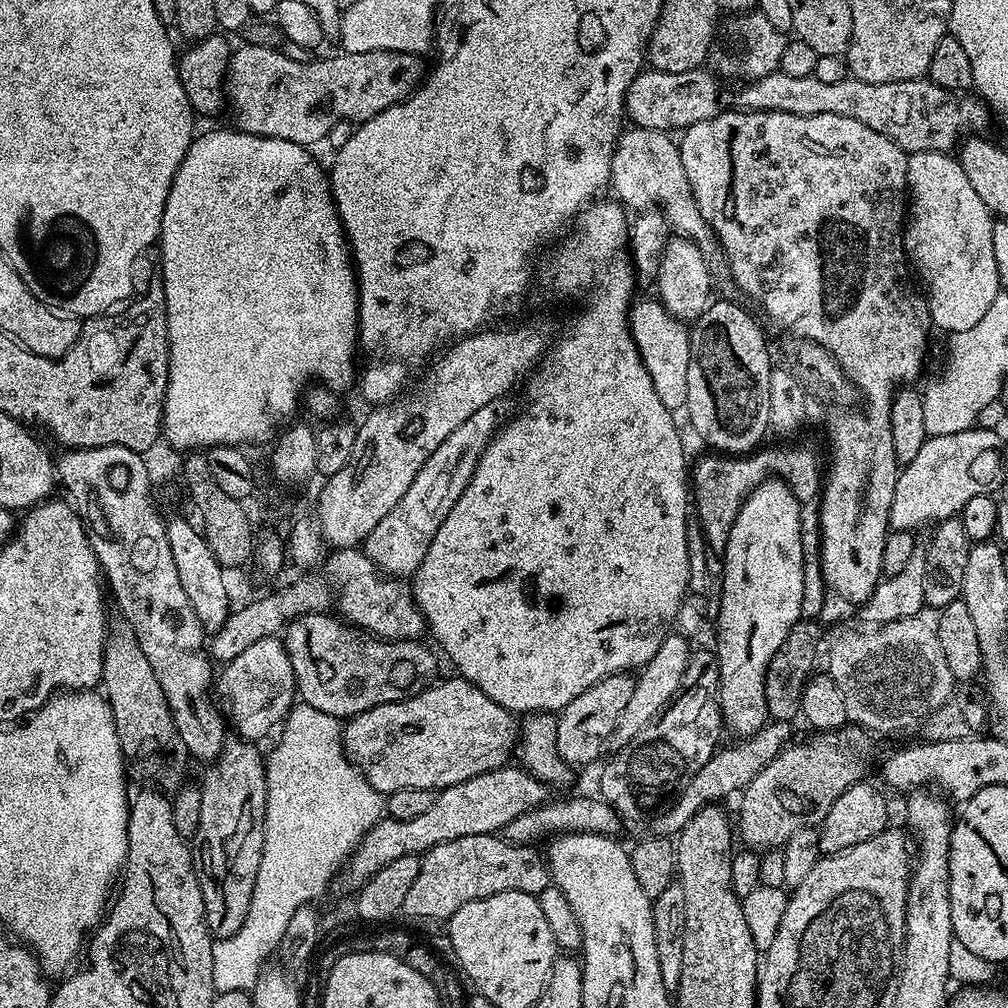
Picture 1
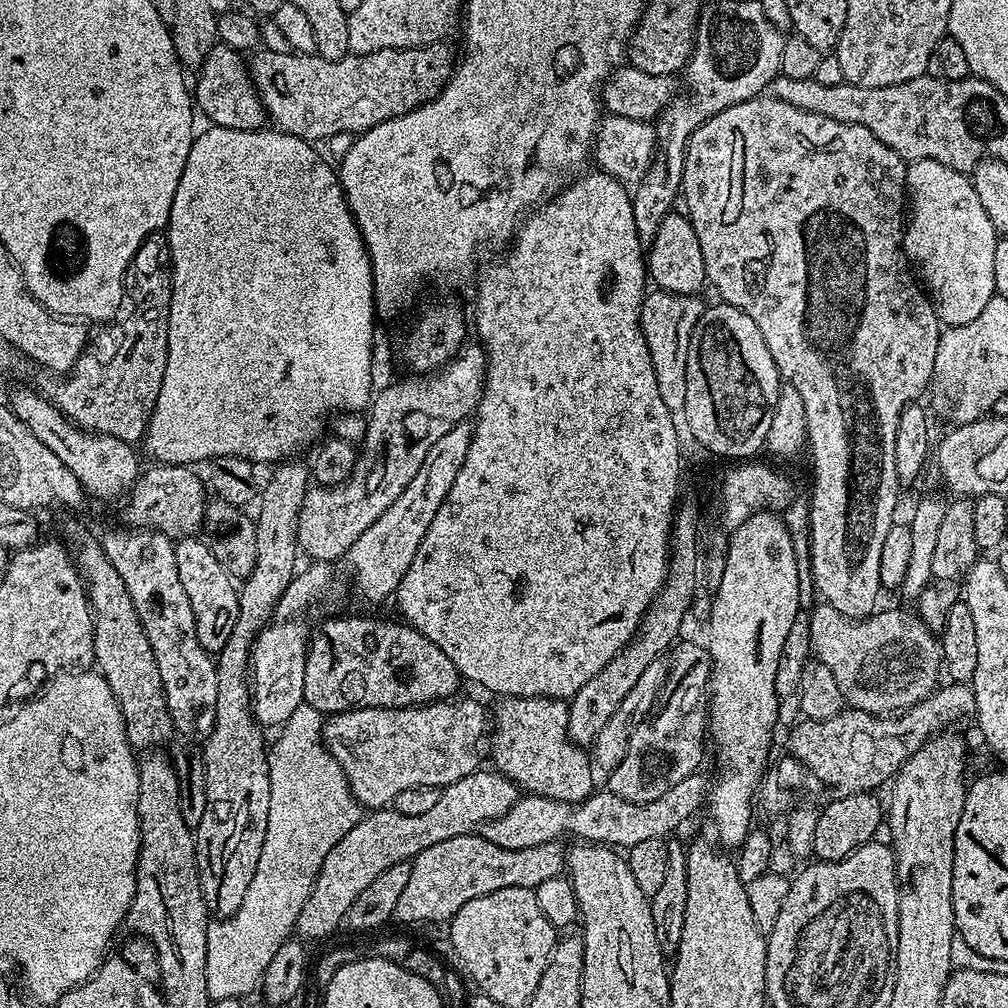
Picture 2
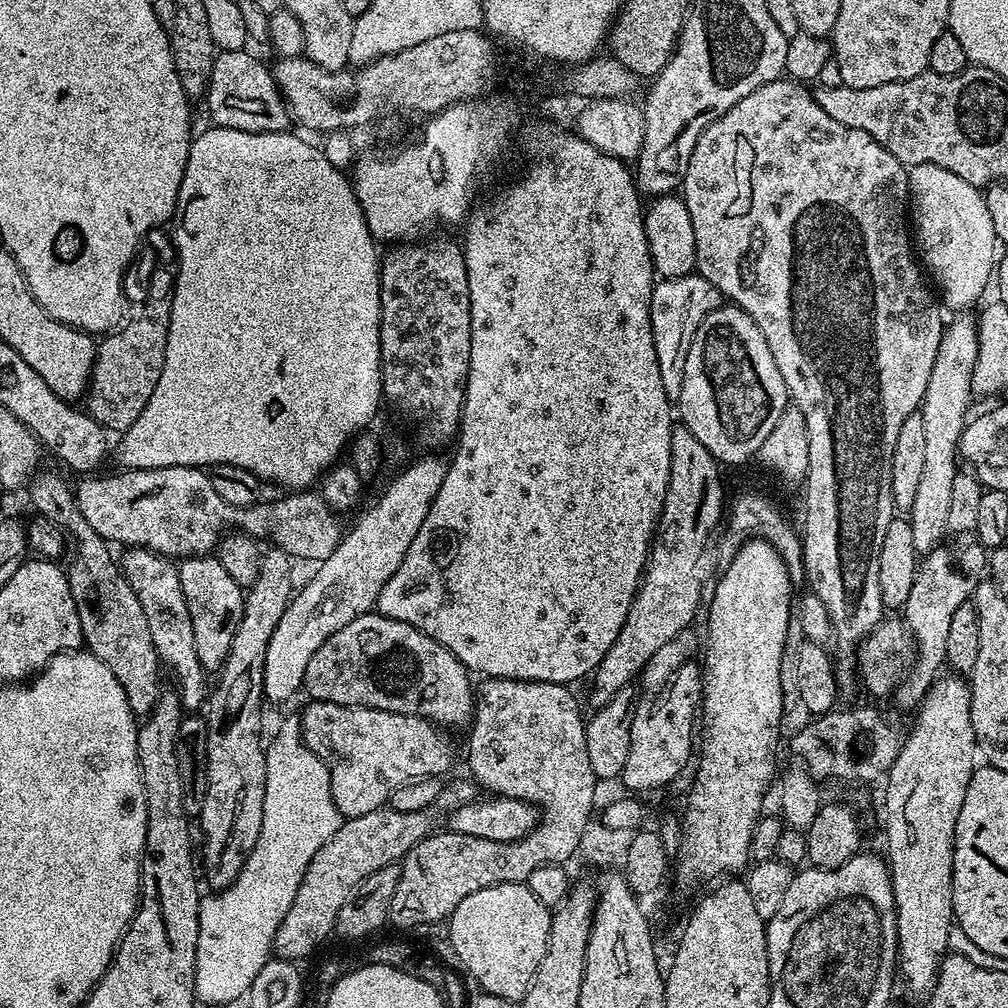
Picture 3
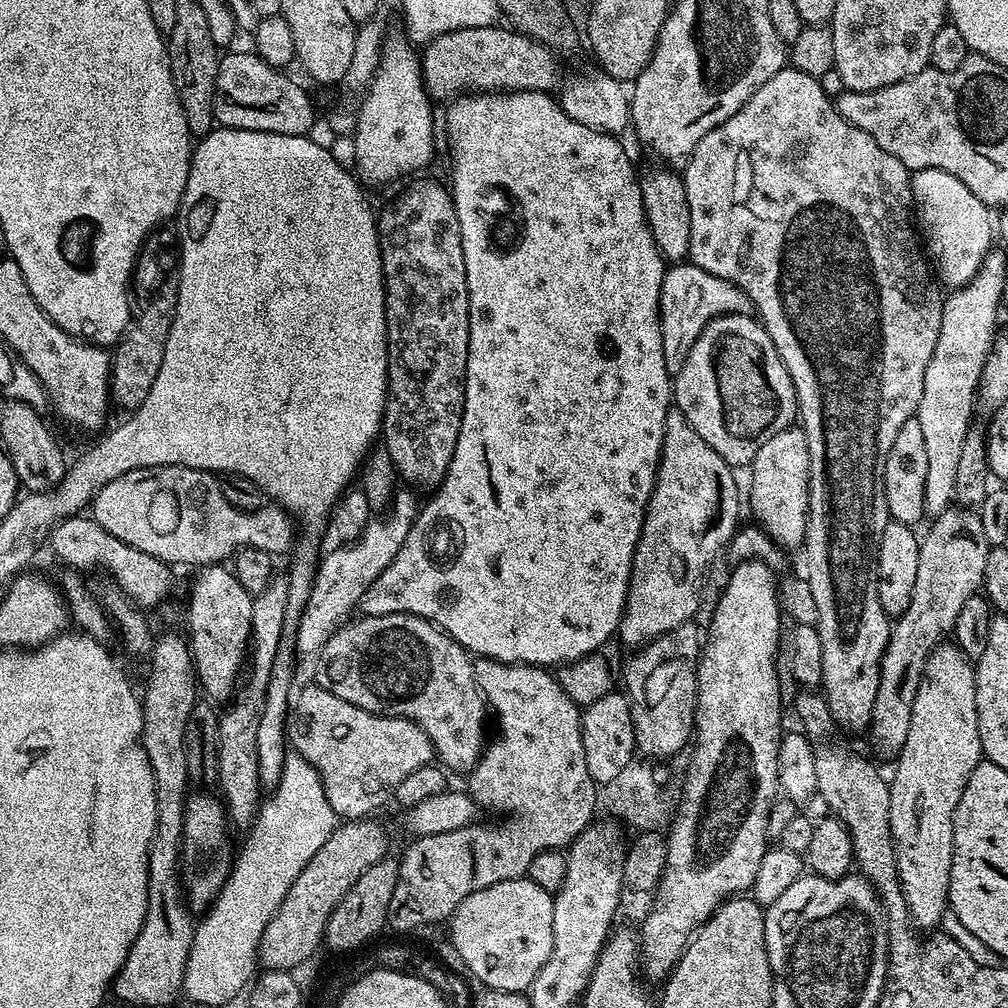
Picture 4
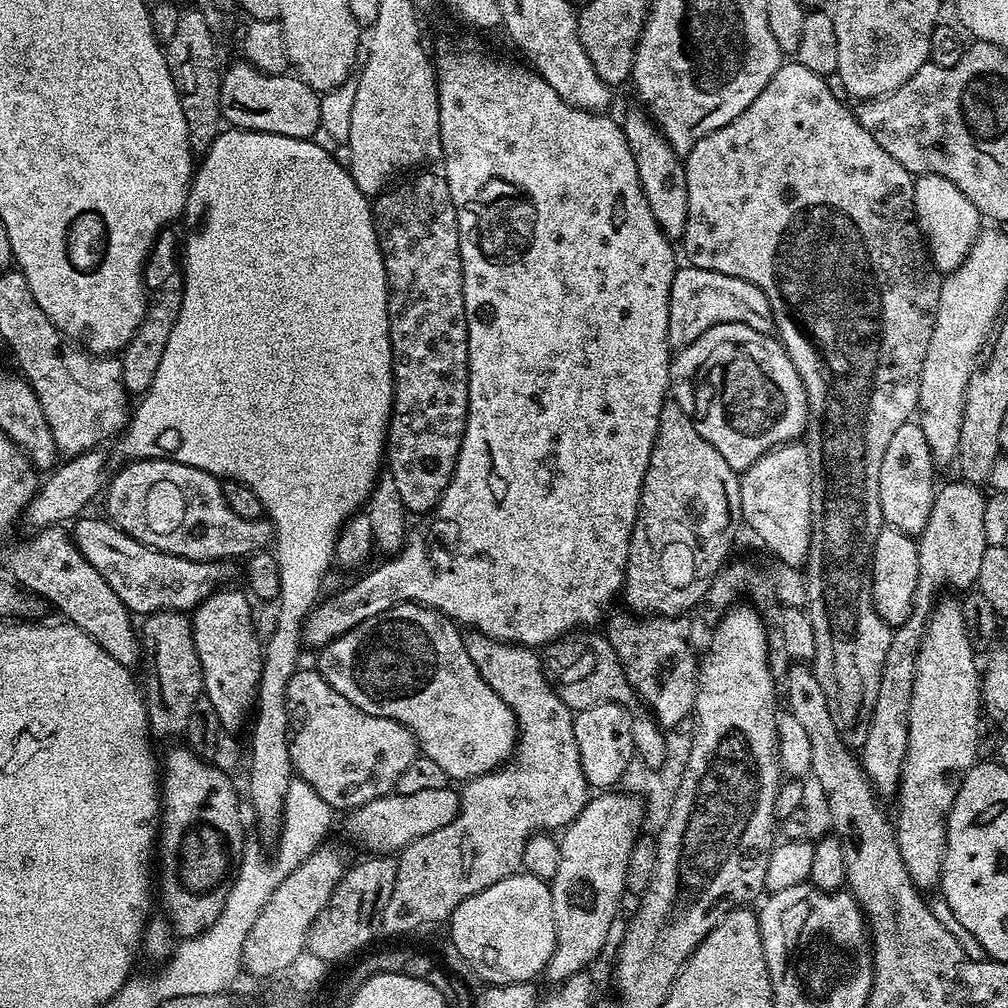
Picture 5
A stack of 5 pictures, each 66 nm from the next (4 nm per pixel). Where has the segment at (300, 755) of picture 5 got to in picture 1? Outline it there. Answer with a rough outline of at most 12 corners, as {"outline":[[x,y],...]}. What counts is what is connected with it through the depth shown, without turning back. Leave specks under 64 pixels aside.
{"outline":[[459,674],[343,725],[376,792],[505,767],[518,720]]}

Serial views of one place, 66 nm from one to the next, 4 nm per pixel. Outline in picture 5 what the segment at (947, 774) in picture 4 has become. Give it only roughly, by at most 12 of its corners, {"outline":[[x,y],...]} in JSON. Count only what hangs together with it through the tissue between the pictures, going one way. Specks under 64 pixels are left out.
{"outline":[[960,600],[932,610],[894,827],[921,890],[977,763],[982,672]]}

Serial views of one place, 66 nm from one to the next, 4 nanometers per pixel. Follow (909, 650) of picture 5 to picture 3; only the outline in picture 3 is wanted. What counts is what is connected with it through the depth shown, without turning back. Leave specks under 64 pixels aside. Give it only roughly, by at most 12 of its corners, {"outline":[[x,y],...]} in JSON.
{"outline":[[979,542],[919,561],[902,619],[914,666],[894,701],[919,709],[946,664],[950,621],[986,572]]}

